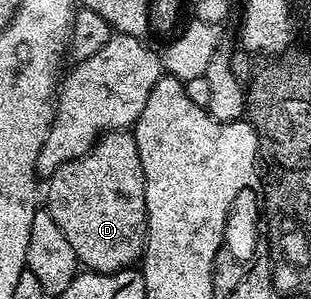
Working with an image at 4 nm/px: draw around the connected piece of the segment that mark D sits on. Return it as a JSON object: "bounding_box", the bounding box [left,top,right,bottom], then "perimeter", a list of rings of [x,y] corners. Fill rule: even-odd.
{"bounding_box":[43,131,147,272],"perimeter":[[[132,131],[108,132],[87,155],[59,166],[48,180],[49,189],[43,192],[44,207],[51,218],[55,218],[55,226],[63,230],[71,250],[75,250],[78,265],[90,272],[118,272],[120,268],[132,268],[140,261],[145,250],[147,210],[143,162],[139,162],[139,146]]]}

